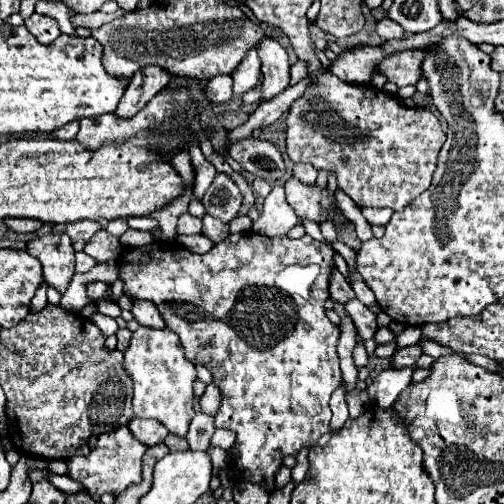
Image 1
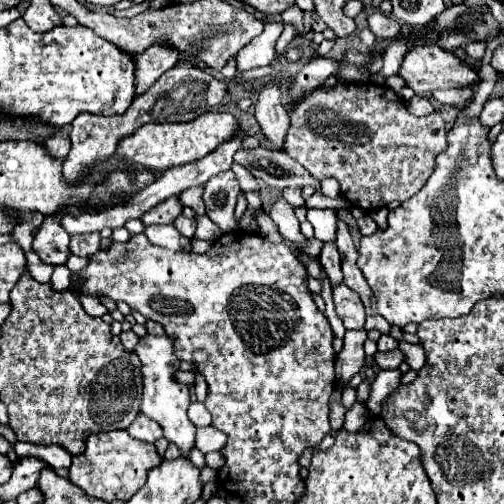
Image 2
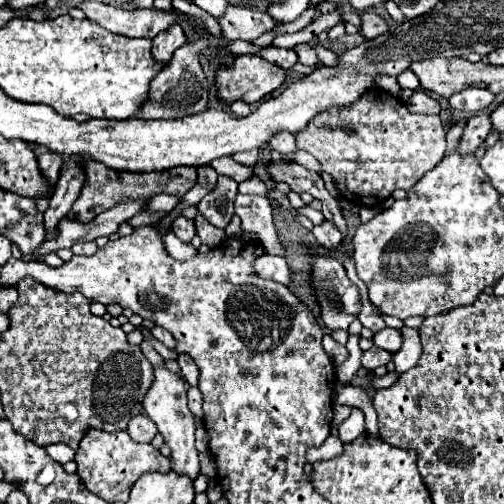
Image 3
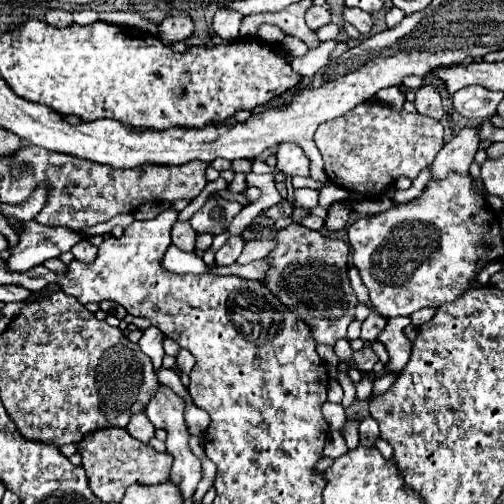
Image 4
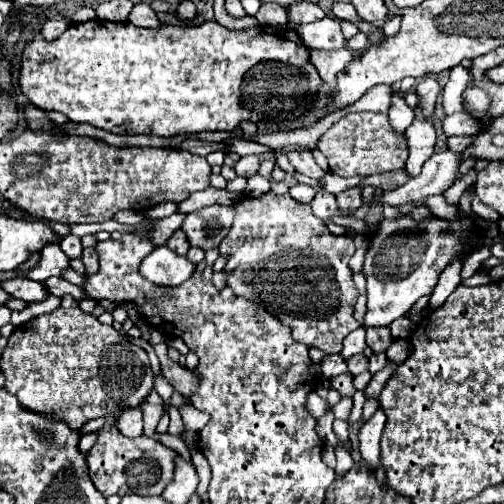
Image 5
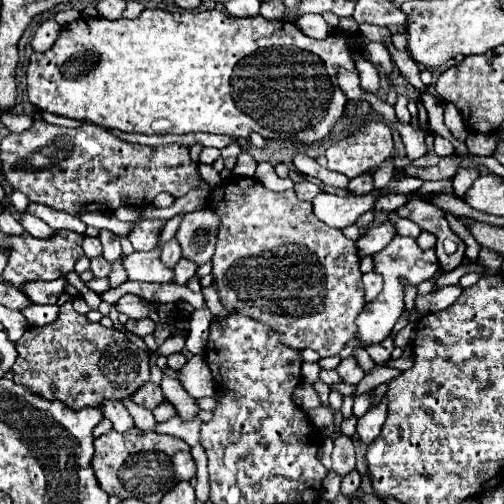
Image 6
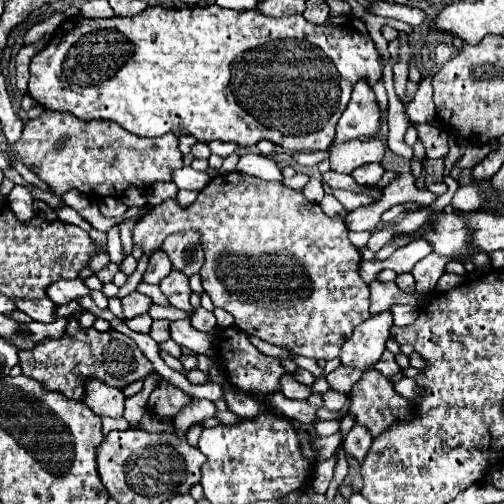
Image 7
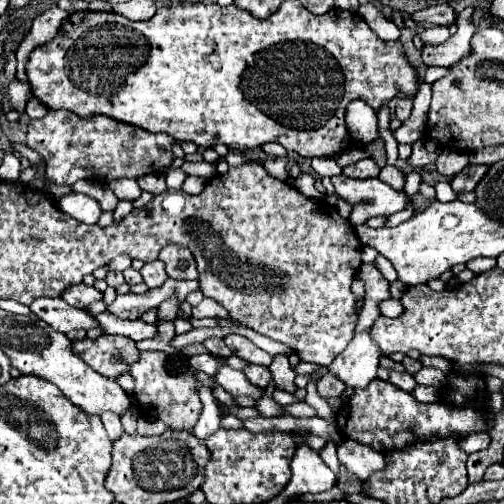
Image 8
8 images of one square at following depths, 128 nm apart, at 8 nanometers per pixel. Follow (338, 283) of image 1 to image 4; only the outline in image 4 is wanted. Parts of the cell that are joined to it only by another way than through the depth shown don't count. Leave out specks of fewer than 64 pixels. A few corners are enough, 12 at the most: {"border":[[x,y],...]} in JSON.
{"border":[[334,202],[328,208],[324,228],[342,230],[350,208]]}

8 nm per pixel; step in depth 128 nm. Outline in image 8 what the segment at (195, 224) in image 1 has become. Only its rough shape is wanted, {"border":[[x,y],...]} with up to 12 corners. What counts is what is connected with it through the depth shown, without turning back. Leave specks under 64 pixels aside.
{"border":[[162,260],[144,264],[140,272],[148,288],[168,278]]}

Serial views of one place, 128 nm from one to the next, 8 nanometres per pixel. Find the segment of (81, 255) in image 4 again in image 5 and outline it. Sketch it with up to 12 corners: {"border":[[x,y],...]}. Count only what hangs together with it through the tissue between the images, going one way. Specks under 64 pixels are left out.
{"border":[[84,248],[82,258],[88,274],[98,272],[98,254]]}

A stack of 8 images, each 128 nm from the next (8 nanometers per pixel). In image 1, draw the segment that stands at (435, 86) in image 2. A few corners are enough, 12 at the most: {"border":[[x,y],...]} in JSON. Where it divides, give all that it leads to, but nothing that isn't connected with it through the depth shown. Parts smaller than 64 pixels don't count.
{"border":[[424,50],[386,56],[374,70],[396,86],[422,78]]}

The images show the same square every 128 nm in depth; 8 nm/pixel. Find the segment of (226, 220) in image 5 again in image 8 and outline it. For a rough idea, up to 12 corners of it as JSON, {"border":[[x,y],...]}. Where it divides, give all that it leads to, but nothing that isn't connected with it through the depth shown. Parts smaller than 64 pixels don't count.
{"border":[[168,244],[158,258],[176,280],[198,278],[188,248]]}

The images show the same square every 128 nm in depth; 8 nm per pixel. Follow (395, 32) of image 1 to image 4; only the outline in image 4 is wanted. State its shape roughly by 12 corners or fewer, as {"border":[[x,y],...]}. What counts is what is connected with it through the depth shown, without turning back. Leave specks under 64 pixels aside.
{"border":[[346,8],[344,18],[368,34],[372,30],[372,16],[358,8]]}

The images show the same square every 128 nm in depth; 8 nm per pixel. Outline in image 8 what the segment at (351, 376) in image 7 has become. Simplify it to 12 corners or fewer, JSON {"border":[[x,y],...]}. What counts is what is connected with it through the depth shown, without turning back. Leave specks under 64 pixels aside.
{"border":[[330,372],[316,382],[324,400],[340,396],[346,390],[342,380]]}

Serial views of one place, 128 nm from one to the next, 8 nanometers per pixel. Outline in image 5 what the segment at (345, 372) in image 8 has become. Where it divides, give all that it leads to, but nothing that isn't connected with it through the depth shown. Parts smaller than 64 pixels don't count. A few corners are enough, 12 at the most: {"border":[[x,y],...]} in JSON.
{"border":[[472,214],[382,218],[366,326],[390,326],[484,246]]}

